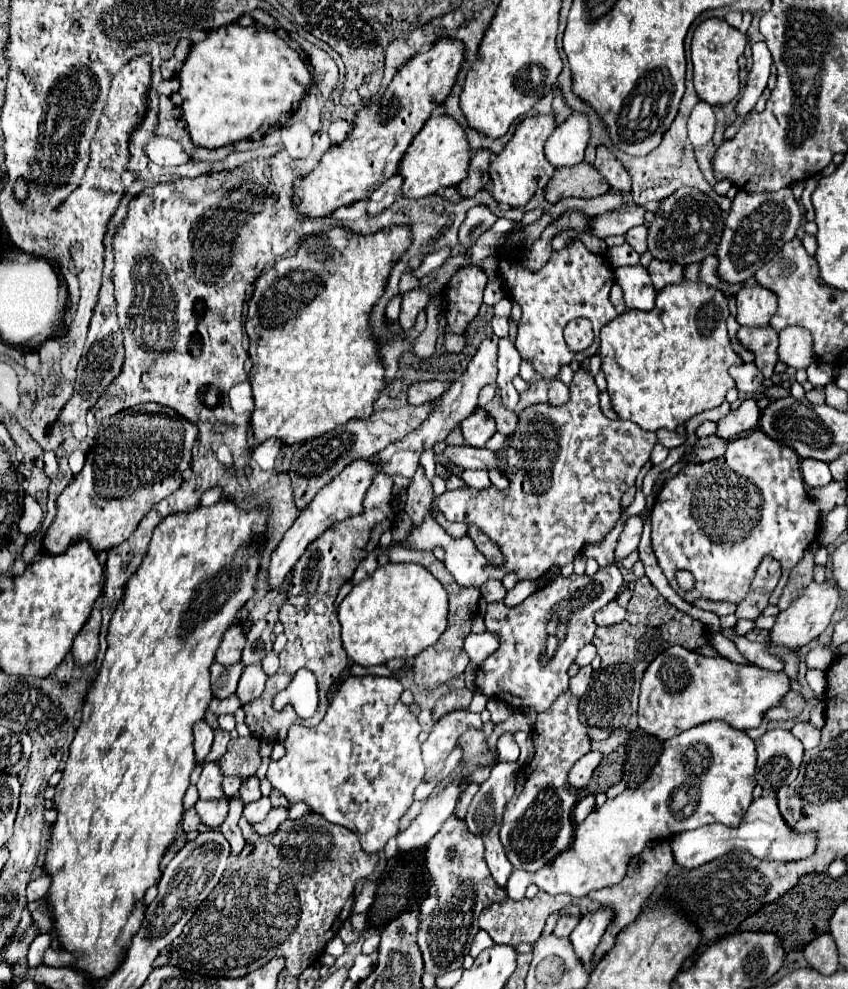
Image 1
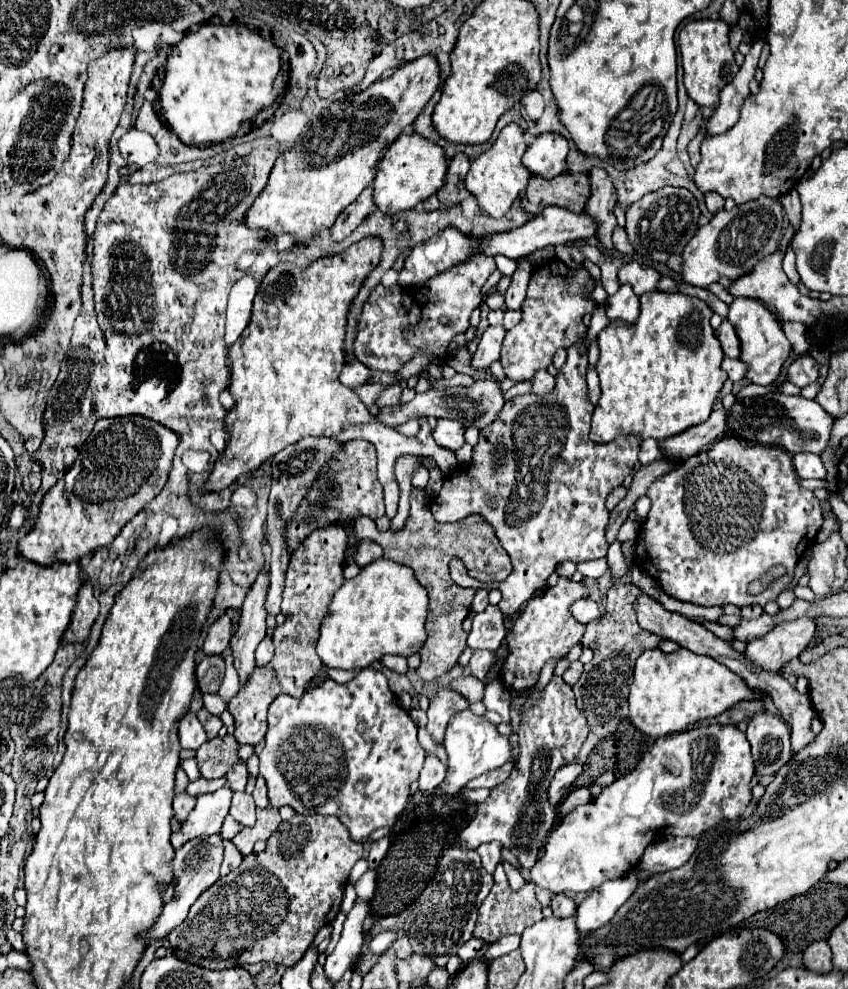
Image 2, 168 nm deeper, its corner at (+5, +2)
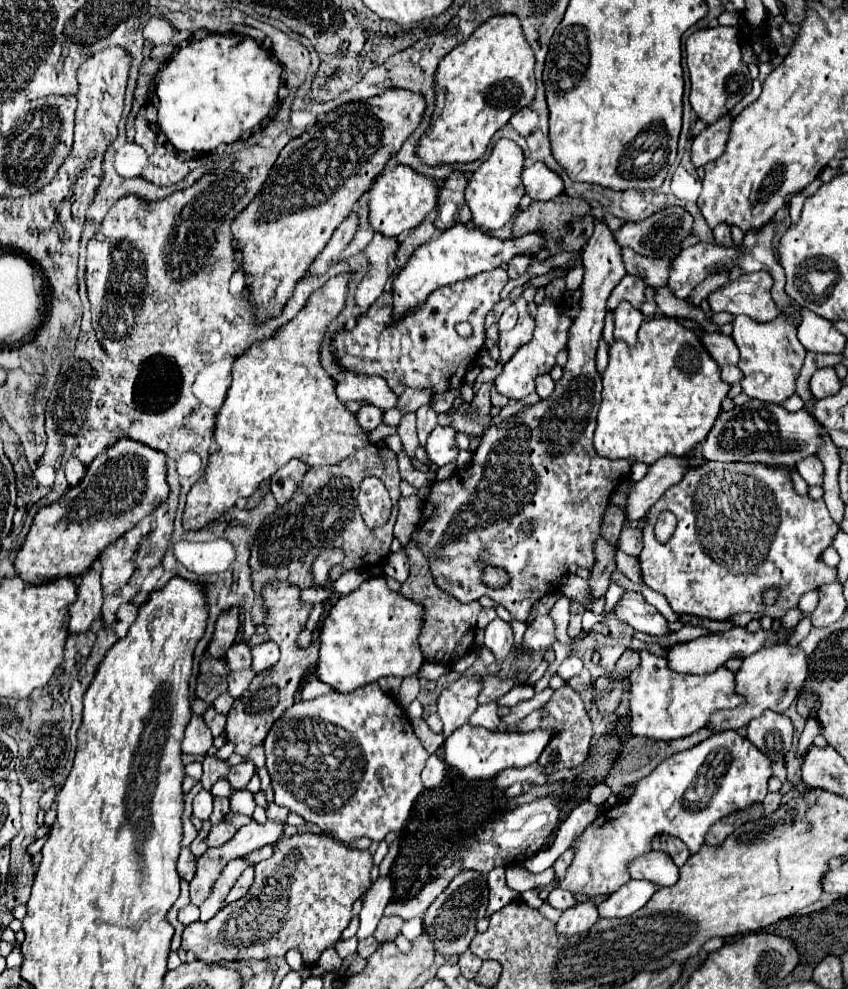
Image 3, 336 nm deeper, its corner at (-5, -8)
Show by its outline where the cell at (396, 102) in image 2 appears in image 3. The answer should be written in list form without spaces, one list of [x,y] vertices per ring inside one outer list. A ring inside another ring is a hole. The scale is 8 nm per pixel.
[[[406,89],[384,91],[378,97],[336,107],[322,123],[316,123],[310,131],[292,139],[282,149],[264,189],[258,193],[254,203],[250,203],[250,207],[246,207],[232,223],[234,241],[242,261],[240,269],[250,275],[248,289],[250,299],[258,307],[258,319],[262,319],[262,315],[276,315],[292,297],[298,281],[308,273],[316,255],[326,247],[332,233],[338,229],[338,223],[350,215],[354,203],[370,189],[376,175],[400,151],[402,143],[416,131],[424,111],[426,99],[422,93]]]

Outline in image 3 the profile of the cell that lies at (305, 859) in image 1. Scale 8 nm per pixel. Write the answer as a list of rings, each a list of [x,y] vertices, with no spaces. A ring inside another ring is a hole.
[[[296,833],[290,837],[280,839],[280,843],[274,847],[274,855],[266,861],[260,861],[256,865],[256,877],[248,893],[234,901],[224,905],[210,921],[194,921],[190,923],[182,933],[182,949],[186,953],[194,953],[198,961],[204,961],[208,965],[228,963],[236,959],[276,959],[284,957],[292,947],[296,947],[302,953],[302,959],[308,967],[312,967],[320,953],[328,947],[332,947],[340,933],[350,923],[350,911],[352,903],[360,897],[360,893],[370,887],[370,869],[372,869],[372,855],[370,851],[352,849],[338,839],[322,833]]]

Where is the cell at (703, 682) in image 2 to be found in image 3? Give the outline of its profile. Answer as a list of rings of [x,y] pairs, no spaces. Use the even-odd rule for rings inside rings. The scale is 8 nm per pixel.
[[[640,651],[640,657],[642,663],[630,679],[632,735],[656,739],[656,741],[682,739],[706,727],[714,711],[732,709],[744,701],[744,697],[734,691],[734,673],[726,667],[718,667],[716,671],[706,675],[692,675],[670,669],[666,659],[656,657],[648,651]]]

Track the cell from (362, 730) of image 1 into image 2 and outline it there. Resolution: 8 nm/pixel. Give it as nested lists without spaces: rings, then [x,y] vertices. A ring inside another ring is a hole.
[[[372,667],[362,669],[346,685],[328,679],[308,689],[300,699],[278,695],[268,709],[268,733],[264,743],[260,775],[266,779],[270,805],[290,805],[300,815],[334,815],[358,843],[368,841],[374,829],[392,827],[396,823],[408,803],[410,785],[418,779],[426,757],[426,751],[416,739],[416,723],[410,713],[398,705],[386,677]]]

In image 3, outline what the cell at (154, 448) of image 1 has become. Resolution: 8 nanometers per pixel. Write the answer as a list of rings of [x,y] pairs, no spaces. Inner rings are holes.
[[[118,439],[86,467],[86,477],[76,487],[72,487],[60,501],[38,511],[26,535],[26,541],[14,561],[18,575],[34,585],[50,583],[68,575],[84,575],[108,545],[116,543],[126,531],[130,531],[136,523],[150,515],[150,511],[154,511],[162,501],[168,499],[168,493],[170,487],[166,481],[166,453],[134,439]]]

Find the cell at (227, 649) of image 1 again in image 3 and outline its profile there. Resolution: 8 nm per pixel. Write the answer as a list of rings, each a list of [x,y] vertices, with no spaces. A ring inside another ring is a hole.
[[[226,611],[226,615],[220,615],[220,619],[216,623],[214,637],[212,637],[212,643],[208,647],[208,653],[214,659],[222,659],[226,655],[226,651],[234,645],[238,627],[240,627],[240,621],[238,621],[236,611]]]

